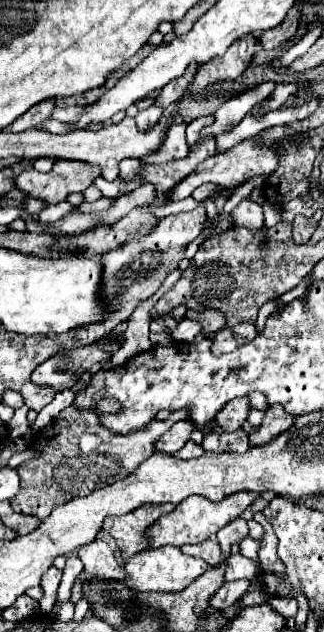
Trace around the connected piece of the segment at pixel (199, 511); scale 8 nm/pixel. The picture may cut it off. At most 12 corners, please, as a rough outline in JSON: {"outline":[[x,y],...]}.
{"outline":[[189,496],[147,530],[149,546],[205,542],[255,498]]}

